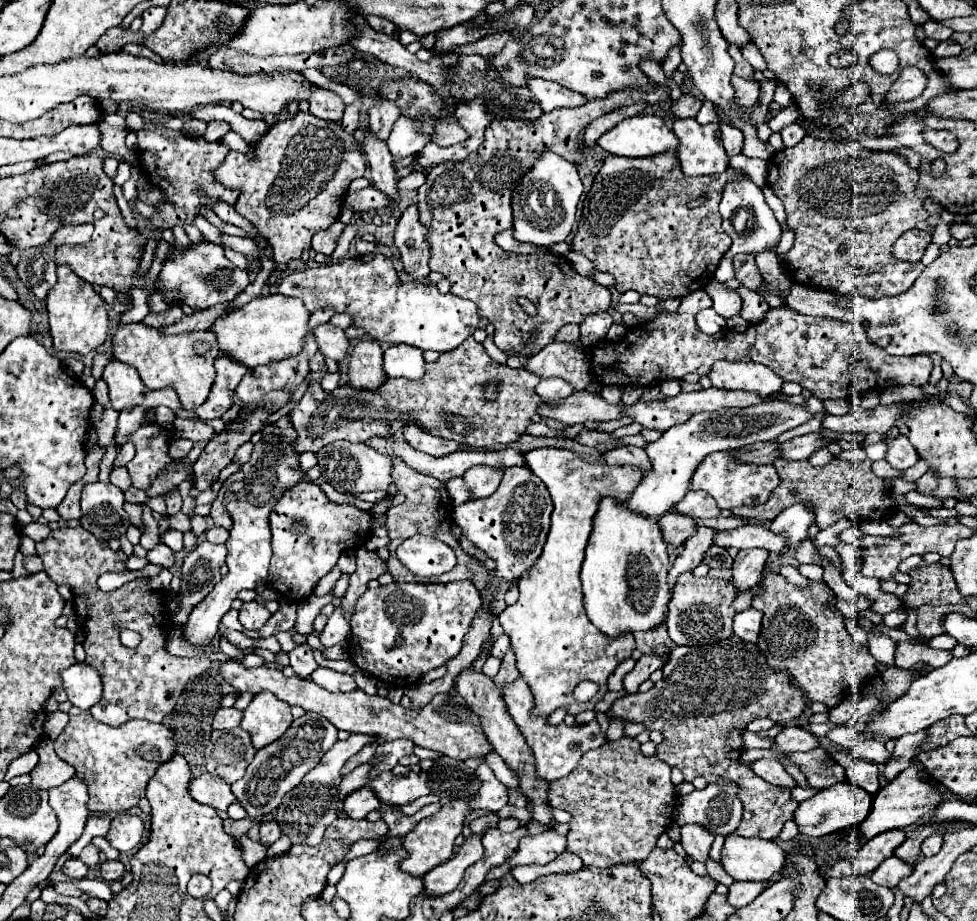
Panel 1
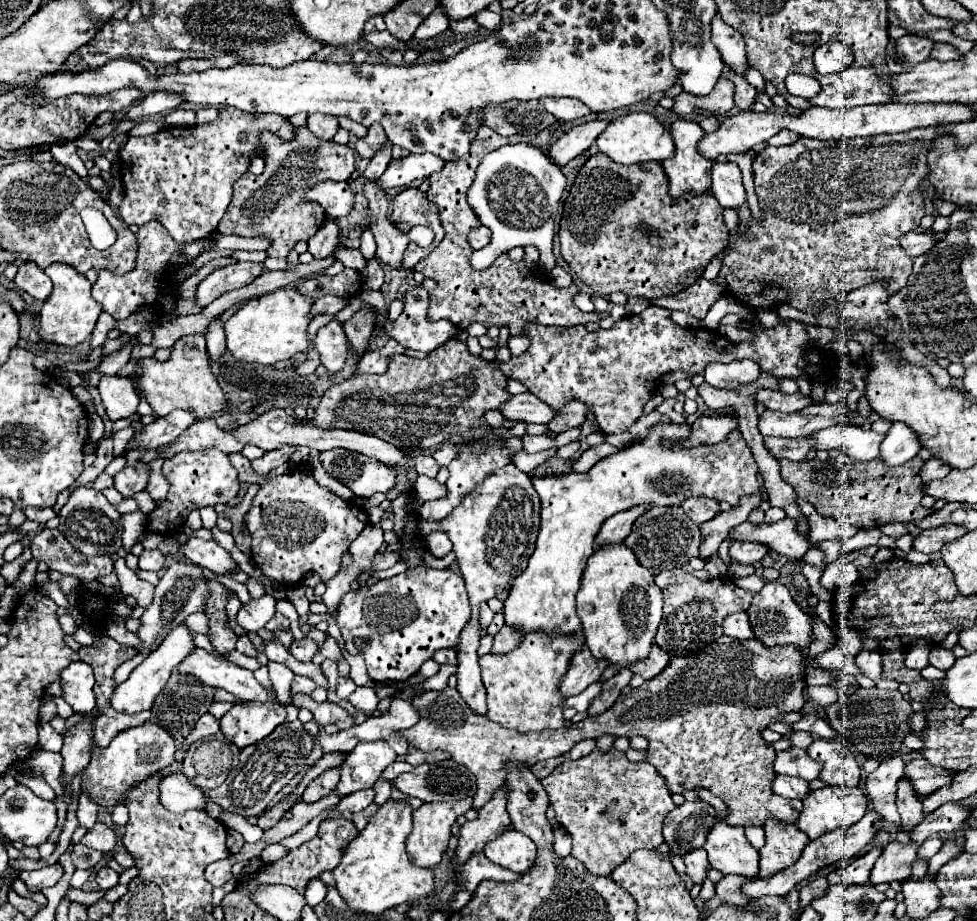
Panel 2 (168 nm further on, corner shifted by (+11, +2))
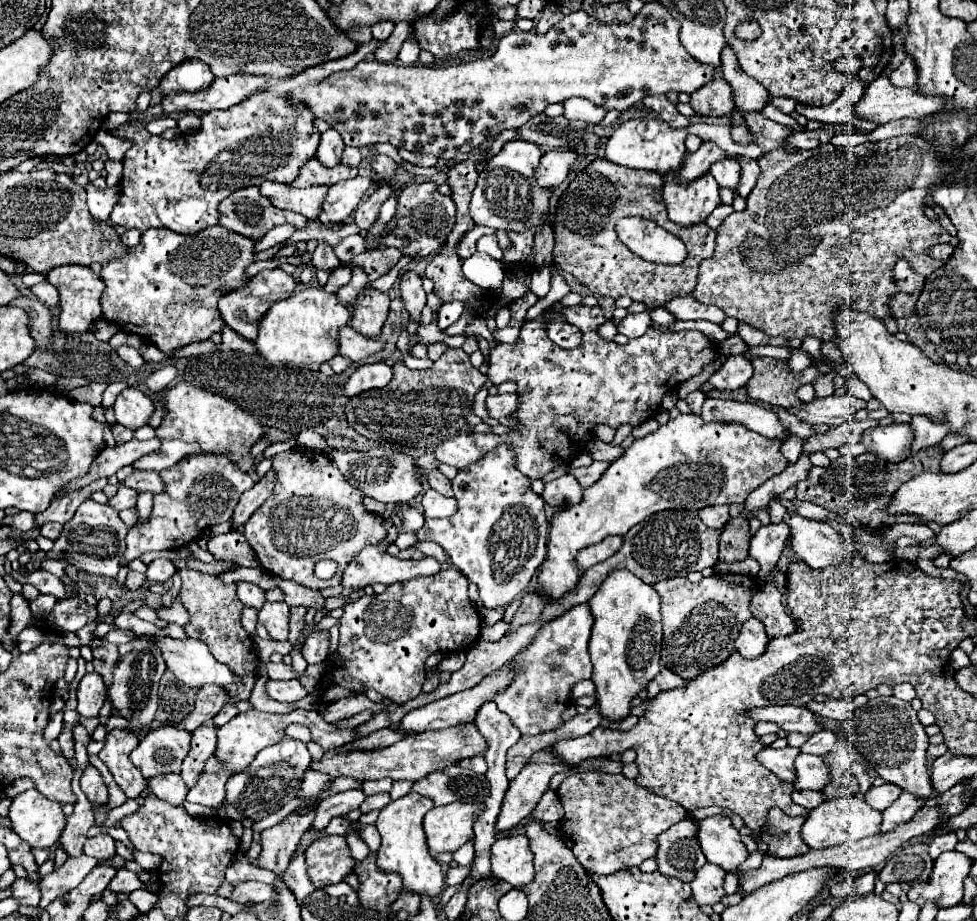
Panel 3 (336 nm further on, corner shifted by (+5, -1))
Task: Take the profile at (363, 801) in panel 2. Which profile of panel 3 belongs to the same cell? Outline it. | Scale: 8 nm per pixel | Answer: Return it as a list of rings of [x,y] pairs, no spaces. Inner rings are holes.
[[[374,794],[374,796],[368,796],[362,806],[360,806],[360,812],[366,814],[370,810],[382,810],[386,804],[390,804],[390,794]]]

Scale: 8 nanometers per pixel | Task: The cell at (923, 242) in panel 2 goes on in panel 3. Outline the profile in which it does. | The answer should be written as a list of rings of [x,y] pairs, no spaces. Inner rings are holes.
[[[938,244],[938,246],[930,248],[930,256],[938,258],[938,260],[944,260],[944,262],[952,258],[952,252],[954,252],[952,244]]]

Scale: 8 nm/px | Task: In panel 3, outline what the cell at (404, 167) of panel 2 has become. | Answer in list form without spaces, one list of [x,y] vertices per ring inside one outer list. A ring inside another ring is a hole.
[[[380,186],[372,196],[368,196],[368,198],[358,206],[358,210],[354,212],[354,218],[356,218],[356,224],[358,224],[362,230],[368,230],[368,228],[378,220],[380,206],[382,206],[382,202],[390,196],[390,192],[392,192],[392,186]]]

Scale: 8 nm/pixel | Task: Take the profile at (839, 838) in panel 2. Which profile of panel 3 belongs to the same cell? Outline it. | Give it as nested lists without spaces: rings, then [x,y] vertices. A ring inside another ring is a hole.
[[[902,792],[898,796],[898,800],[894,802],[894,806],[890,806],[890,810],[882,812],[882,830],[880,832],[890,832],[894,830],[898,824],[904,824],[904,822],[910,822],[914,818],[914,814],[926,804],[926,798],[918,798],[914,794],[908,794],[908,792]]]

